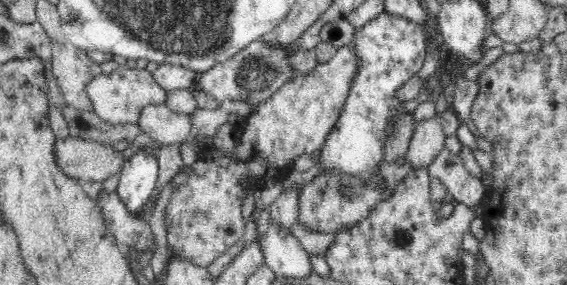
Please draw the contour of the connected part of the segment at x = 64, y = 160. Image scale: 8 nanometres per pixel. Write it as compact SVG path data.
M73 135L65 139L65 141L59 139L54 141L54 157L57 160L58 167L62 169L62 172L67 177L99 183L103 183L112 175L120 175L122 165L126 161L122 151L117 151L111 146L99 142L76 138Z

